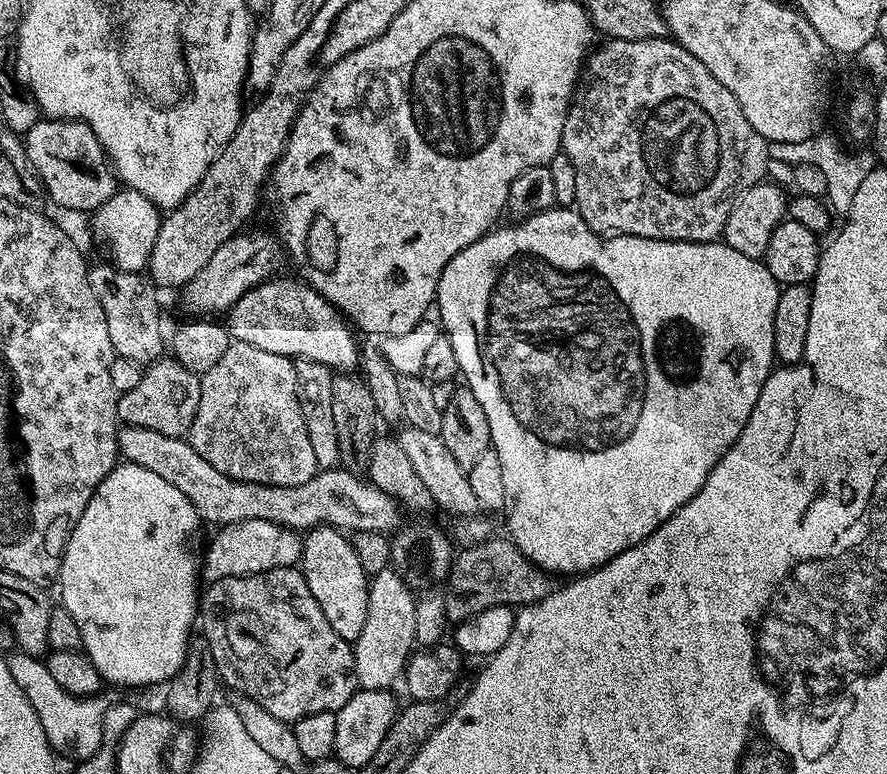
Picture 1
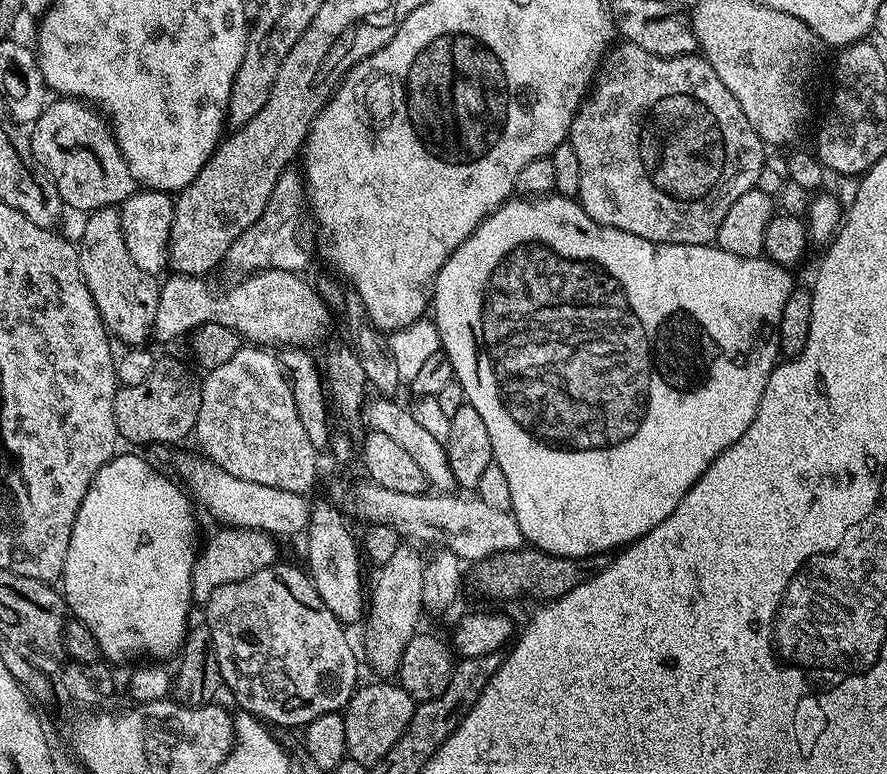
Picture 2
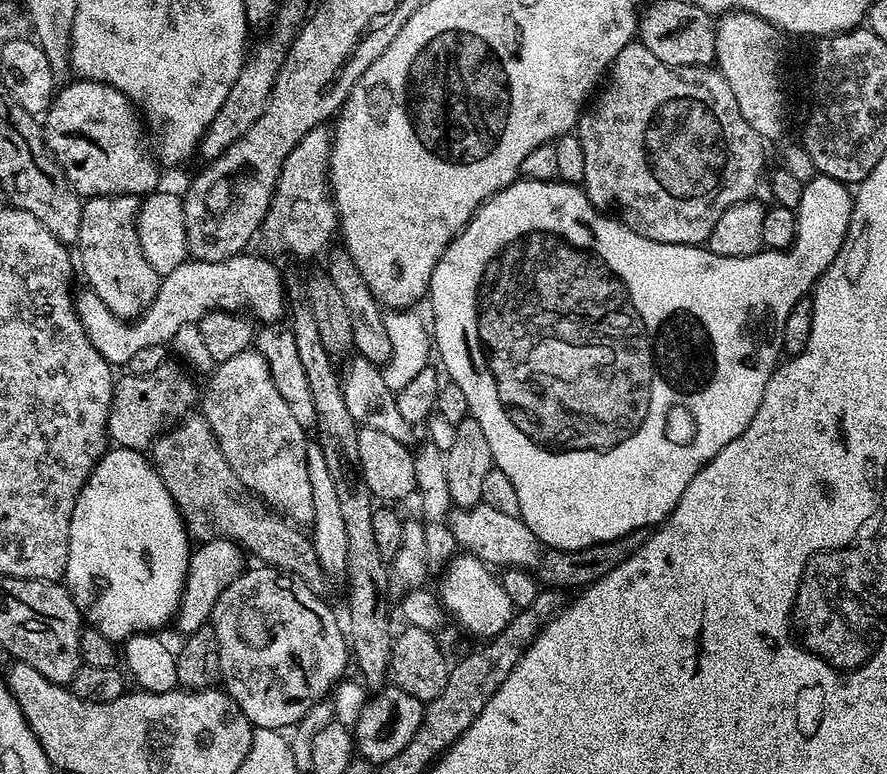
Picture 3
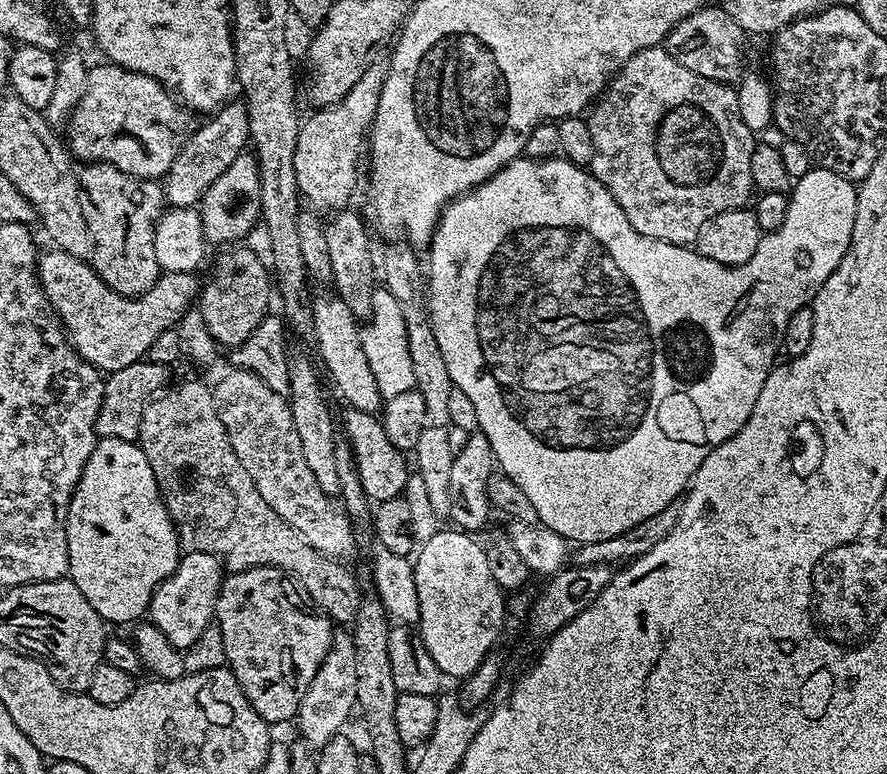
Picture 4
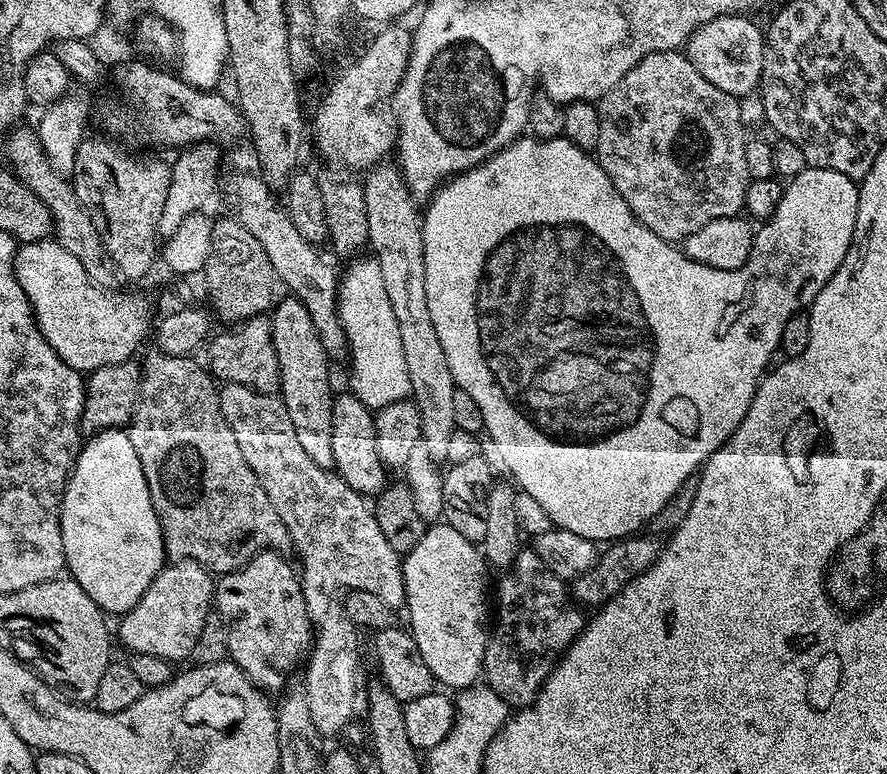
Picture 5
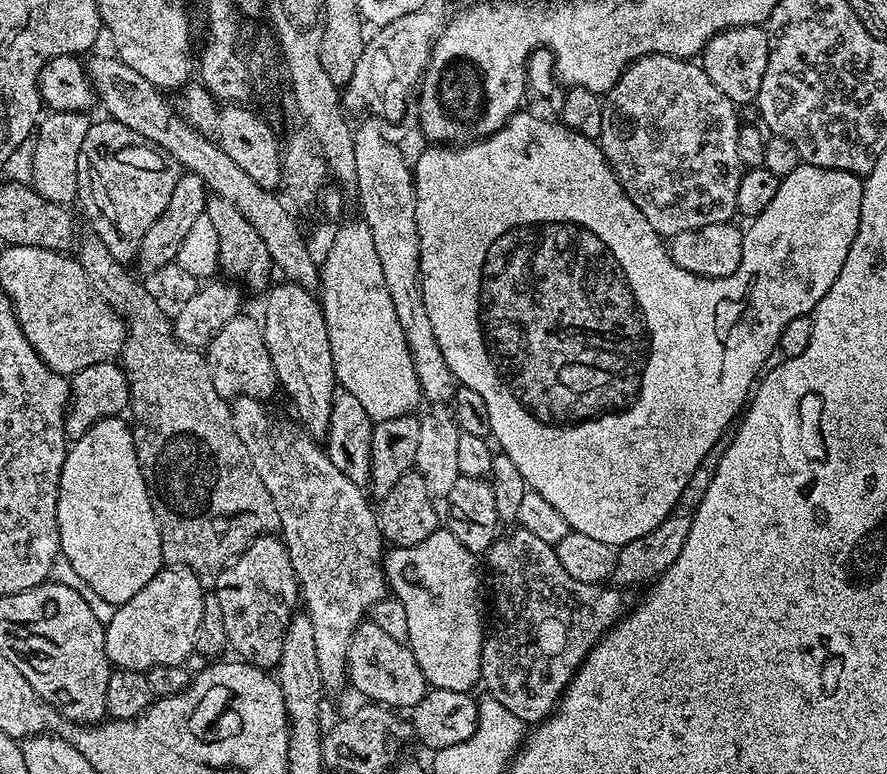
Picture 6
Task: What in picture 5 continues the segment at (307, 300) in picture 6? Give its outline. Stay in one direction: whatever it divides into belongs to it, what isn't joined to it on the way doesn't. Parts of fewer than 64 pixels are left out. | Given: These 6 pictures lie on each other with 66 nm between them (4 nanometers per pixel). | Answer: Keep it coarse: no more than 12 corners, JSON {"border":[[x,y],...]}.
{"border":[[301,300],[270,312],[298,444],[334,465],[330,357]]}

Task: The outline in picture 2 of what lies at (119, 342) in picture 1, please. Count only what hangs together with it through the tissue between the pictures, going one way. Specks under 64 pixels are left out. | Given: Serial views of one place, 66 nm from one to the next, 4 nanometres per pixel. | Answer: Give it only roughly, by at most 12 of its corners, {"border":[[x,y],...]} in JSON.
{"border":[[115,207],[78,239],[80,269],[124,346],[154,332],[161,281],[130,258]]}

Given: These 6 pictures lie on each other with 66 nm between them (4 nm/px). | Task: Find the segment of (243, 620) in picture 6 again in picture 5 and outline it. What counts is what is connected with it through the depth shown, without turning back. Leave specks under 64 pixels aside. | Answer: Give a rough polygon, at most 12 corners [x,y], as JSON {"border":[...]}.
{"border":[[259,552],[214,584],[228,655],[278,691],[314,643],[301,577]]}

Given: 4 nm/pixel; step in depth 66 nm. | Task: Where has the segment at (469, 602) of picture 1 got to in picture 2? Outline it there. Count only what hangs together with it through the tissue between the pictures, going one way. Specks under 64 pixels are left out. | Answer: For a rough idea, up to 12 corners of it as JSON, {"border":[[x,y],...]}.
{"border":[[539,550],[499,552],[471,565],[492,600],[570,594],[614,562]]}

